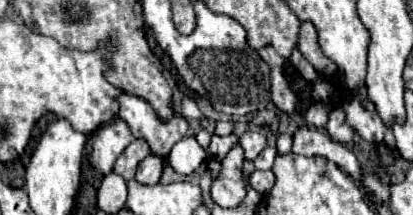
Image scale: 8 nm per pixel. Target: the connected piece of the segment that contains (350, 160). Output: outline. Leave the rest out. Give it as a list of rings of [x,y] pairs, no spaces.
[[[301,125],[297,127],[297,131],[293,133],[293,153],[297,155],[307,155],[307,157],[313,157],[313,155],[319,155],[319,157],[325,157],[333,163],[337,163],[341,169],[345,169],[353,179],[361,179],[361,173],[359,173],[359,161],[357,157],[345,149],[341,143],[333,141],[325,131],[319,131],[319,129],[313,129],[313,127],[307,127],[307,125]]]

